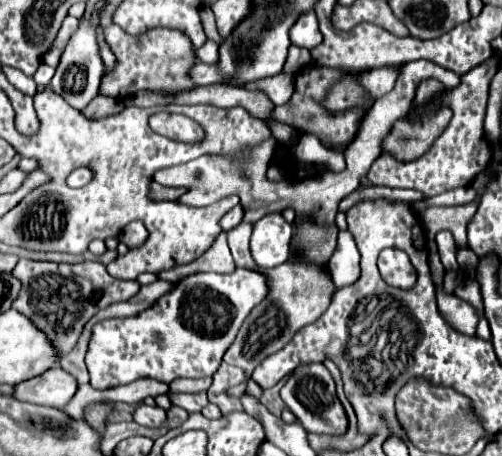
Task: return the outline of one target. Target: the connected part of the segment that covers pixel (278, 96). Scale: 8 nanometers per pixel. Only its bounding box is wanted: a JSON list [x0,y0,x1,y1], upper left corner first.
[241,73,295,105]

